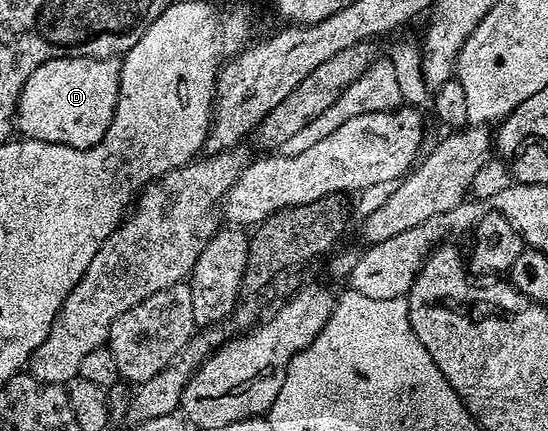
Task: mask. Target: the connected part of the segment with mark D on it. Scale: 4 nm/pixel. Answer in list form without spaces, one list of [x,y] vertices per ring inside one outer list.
[[[65,56],[44,62],[24,82],[24,90],[18,99],[16,128],[25,139],[63,144],[73,148],[91,148],[104,138],[114,117],[118,91],[120,90],[121,63],[114,58],[92,58],[91,56]]]

